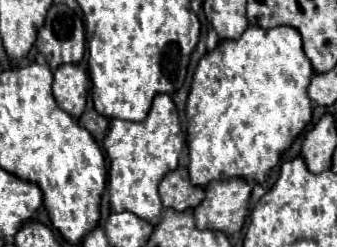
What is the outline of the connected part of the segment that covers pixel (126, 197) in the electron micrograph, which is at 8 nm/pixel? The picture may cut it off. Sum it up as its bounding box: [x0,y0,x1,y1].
[104,95,184,221]

